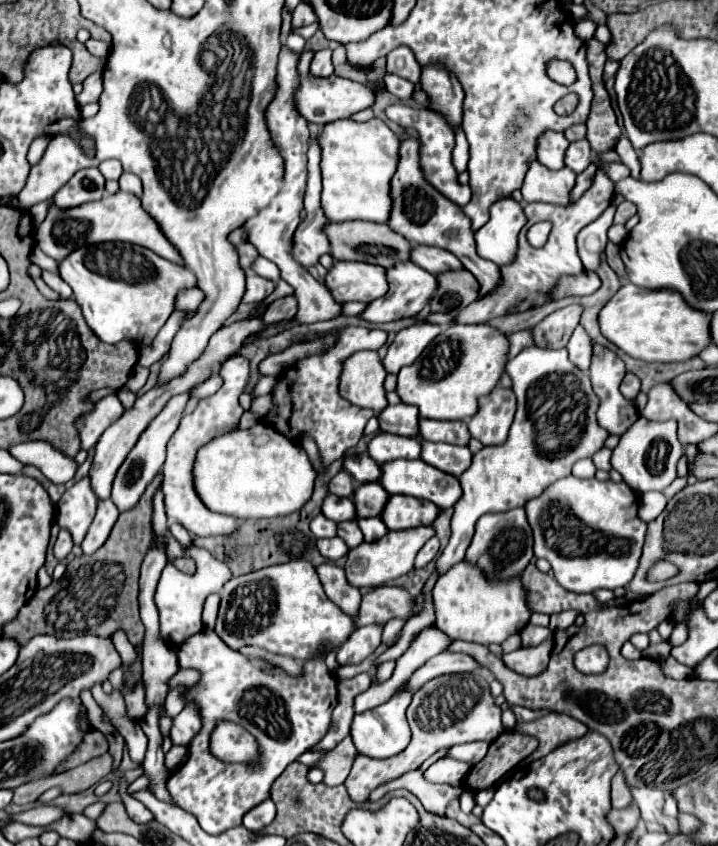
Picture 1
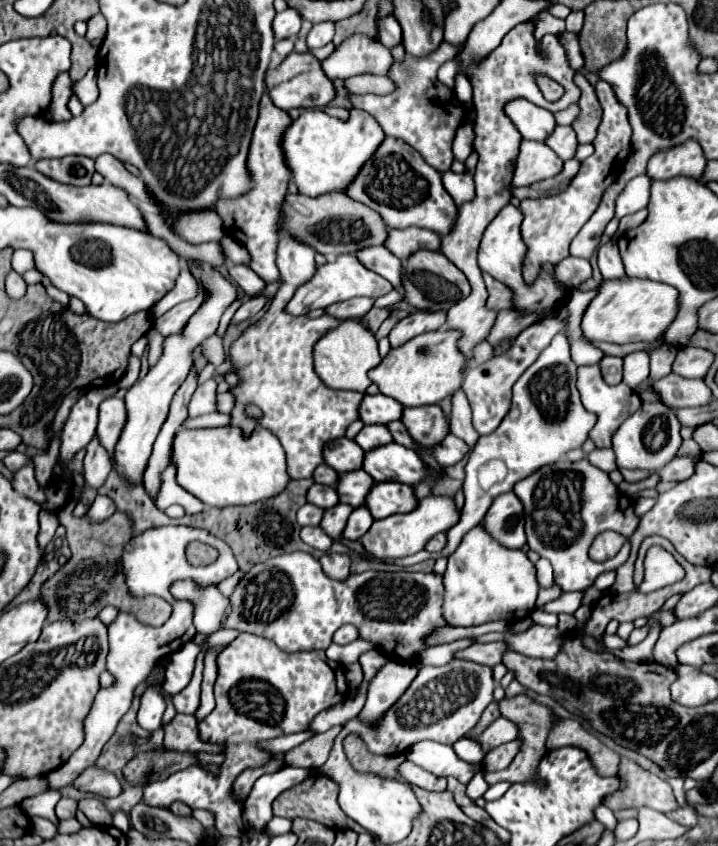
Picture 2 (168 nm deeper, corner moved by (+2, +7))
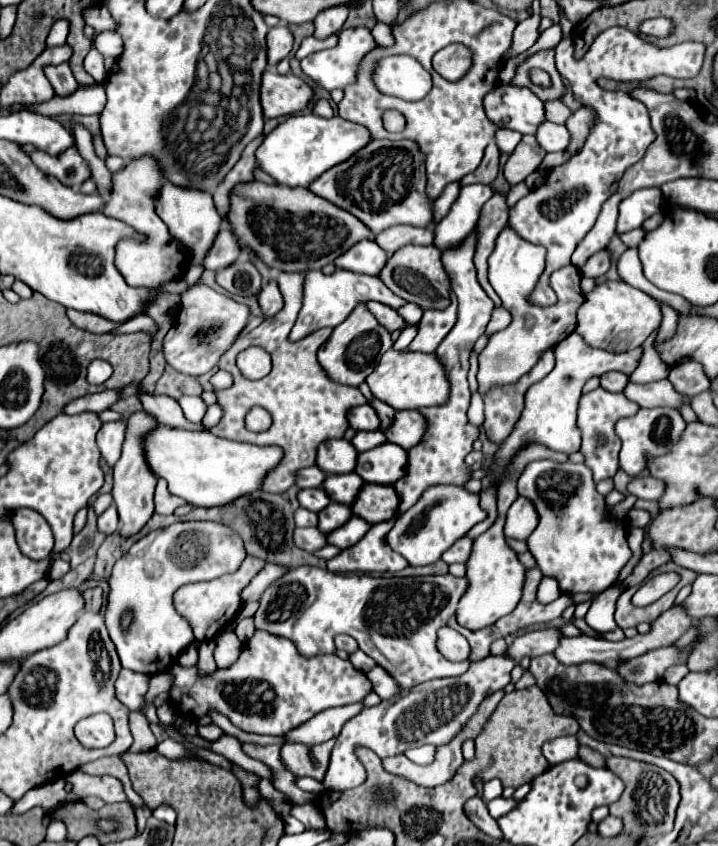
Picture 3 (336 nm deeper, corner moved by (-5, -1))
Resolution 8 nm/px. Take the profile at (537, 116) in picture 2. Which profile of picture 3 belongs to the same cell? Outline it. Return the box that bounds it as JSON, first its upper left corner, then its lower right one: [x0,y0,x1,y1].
[485,84,545,134]

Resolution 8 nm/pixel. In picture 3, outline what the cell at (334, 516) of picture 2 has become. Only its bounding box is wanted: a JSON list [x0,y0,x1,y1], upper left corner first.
[317,502,351,534]

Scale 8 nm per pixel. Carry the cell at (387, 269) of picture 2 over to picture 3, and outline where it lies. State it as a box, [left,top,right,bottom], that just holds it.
[335,240,387,276]

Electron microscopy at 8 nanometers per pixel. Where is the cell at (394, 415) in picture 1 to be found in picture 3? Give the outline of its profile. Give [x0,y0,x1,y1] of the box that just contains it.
[347,404,379,430]

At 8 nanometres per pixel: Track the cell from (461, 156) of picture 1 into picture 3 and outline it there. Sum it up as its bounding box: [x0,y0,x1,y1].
[433,182,459,224]

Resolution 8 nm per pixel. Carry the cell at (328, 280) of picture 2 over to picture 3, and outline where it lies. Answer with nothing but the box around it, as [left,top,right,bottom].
[291,270,407,340]

